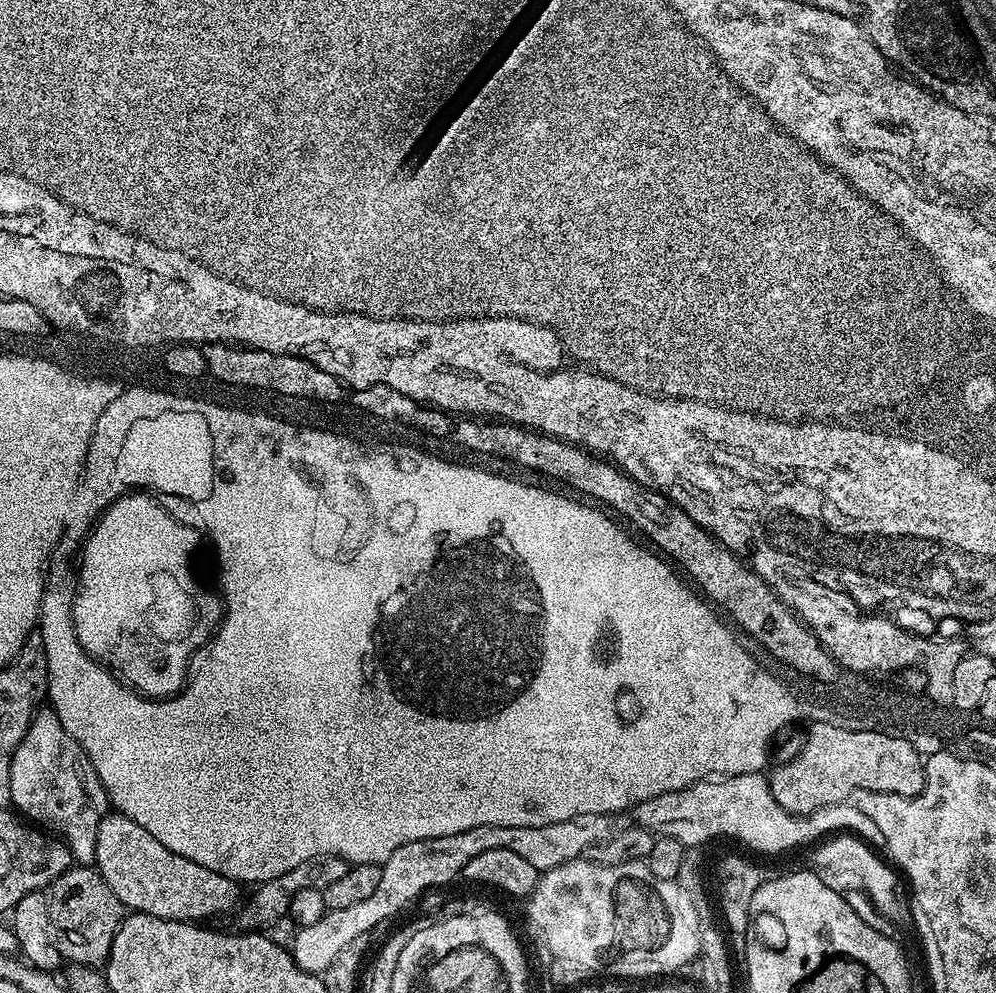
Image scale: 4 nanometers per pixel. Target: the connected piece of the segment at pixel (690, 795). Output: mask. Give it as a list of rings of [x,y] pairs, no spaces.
[[[759,772],[750,774],[738,774],[737,776],[726,776],[723,778],[709,778],[698,784],[692,784],[677,792],[658,794],[646,802],[637,804],[631,809],[630,816],[633,816],[635,823],[652,832],[656,836],[669,836],[686,846],[707,845],[707,840],[716,840],[719,836],[729,836],[756,852],[788,852],[791,848],[800,848],[803,844],[812,844],[831,832],[853,832],[853,837],[859,838],[869,846],[883,845],[882,830],[858,810],[855,803],[845,802],[842,804],[831,804],[822,810],[814,810],[808,816],[792,816],[778,802],[774,802],[774,794],[768,785],[768,776]]]

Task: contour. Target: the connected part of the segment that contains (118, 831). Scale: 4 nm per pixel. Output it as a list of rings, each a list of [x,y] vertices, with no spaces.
[[[109,811],[98,826],[98,848],[94,865],[100,877],[118,894],[125,909],[132,912],[145,912],[163,920],[183,920],[185,922],[208,922],[211,916],[220,916],[235,909],[241,903],[241,885],[226,878],[222,874],[214,874],[214,870],[206,870],[206,866],[198,866],[198,862],[190,862],[190,858],[182,858],[182,854],[174,854],[174,850],[166,850],[154,834],[149,834],[130,818],[120,812]]]

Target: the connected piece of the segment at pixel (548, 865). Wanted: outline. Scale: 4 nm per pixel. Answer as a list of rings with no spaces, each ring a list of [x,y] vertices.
[[[607,815],[589,816],[584,819],[567,820],[566,822],[554,822],[550,826],[474,826],[474,830],[462,830],[464,834],[464,852],[460,852],[460,860],[470,862],[470,858],[475,858],[478,854],[486,854],[486,850],[514,850],[530,866],[534,866],[536,871],[543,874],[552,868],[562,866],[571,860],[581,859],[583,848],[588,848],[591,844],[596,844],[599,840],[604,840],[608,835],[613,835],[612,824]]]

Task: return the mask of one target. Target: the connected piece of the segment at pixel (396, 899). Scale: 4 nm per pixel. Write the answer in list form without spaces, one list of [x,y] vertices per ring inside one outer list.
[[[406,842],[406,846],[398,846],[390,858],[381,867],[382,879],[370,898],[358,902],[355,906],[346,906],[346,910],[329,910],[325,912],[314,926],[299,929],[290,943],[290,951],[294,962],[302,970],[313,974],[322,974],[342,954],[342,949],[359,936],[368,936],[371,928],[379,926],[383,920],[391,918],[395,912],[400,912],[411,900],[416,900],[422,894],[428,894],[433,888],[428,884],[428,844]]]

